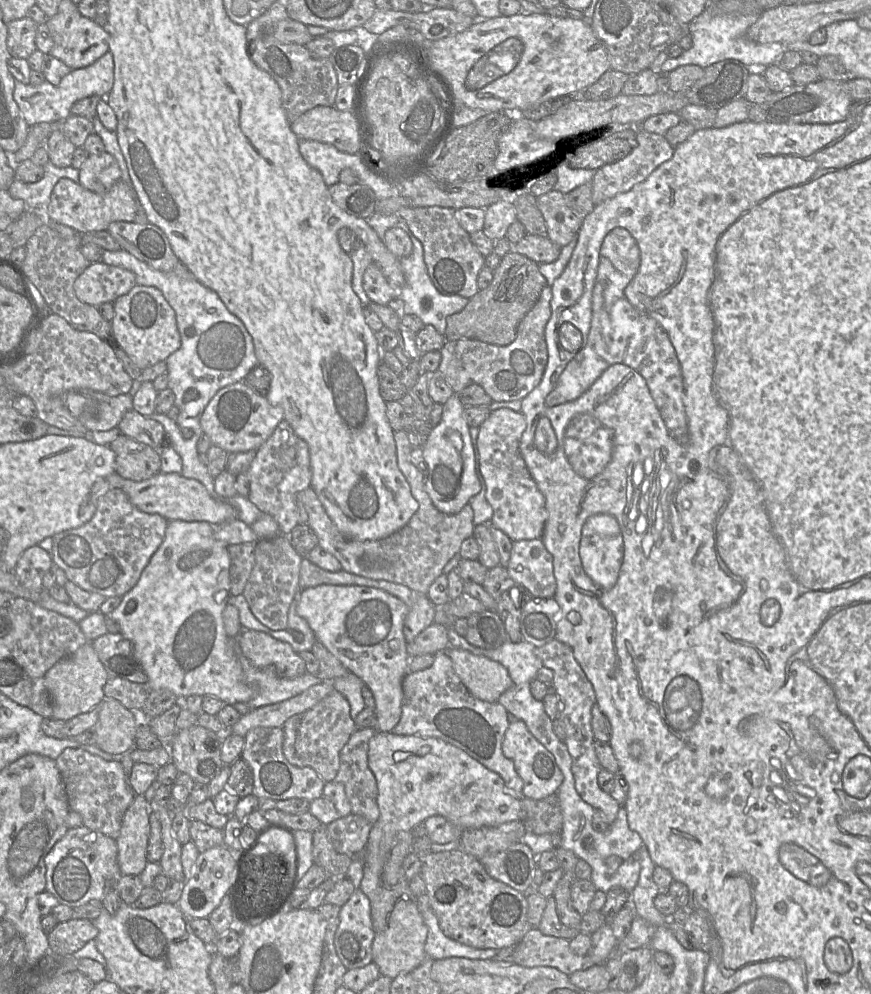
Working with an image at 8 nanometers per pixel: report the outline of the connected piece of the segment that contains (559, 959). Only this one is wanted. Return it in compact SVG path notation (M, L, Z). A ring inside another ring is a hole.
M530 928L516 945L514 963L523 967L553 967L570 976L595 965L591 958L579 956L570 948L570 940L548 936Z

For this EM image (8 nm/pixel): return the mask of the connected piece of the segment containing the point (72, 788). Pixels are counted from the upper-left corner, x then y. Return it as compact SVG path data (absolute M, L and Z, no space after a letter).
M66 748L56 759L71 811L79 813L83 825L116 840L123 816L136 796L119 761L106 761L80 748Z

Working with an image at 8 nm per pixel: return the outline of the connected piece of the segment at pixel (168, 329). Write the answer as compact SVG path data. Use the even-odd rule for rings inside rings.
M136 285L113 304L112 339L141 370L165 361L181 347L176 314L156 287Z

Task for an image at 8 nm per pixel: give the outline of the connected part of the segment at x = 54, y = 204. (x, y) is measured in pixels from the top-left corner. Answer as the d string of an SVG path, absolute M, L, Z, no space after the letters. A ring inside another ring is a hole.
M61 178L53 188L49 203L45 208L45 219L47 222L56 222L71 227L80 234L95 231L107 230L108 226L117 221L134 222L140 212L140 203L132 183L127 184L119 180L115 185L104 194L94 193L79 183L68 178Z

